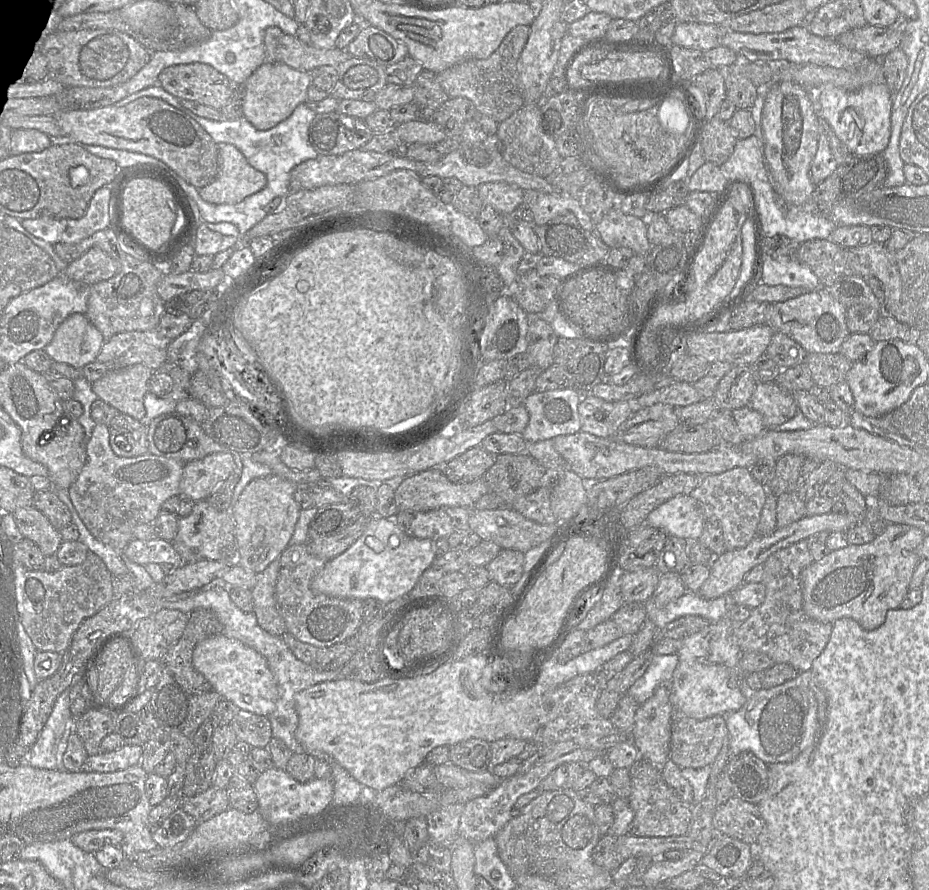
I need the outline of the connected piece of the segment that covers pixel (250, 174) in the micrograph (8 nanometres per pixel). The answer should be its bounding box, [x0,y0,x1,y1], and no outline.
[199,144,266,204]

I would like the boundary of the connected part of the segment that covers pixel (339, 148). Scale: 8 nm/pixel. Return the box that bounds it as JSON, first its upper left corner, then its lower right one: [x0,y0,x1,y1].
[308,112,373,155]

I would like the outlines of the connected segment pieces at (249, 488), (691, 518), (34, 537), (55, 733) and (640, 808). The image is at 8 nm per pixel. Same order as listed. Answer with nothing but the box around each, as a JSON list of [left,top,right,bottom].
[[232,474,301,574],[645,494,705,541],[12,507,63,557],[20,688,74,770],[627,757,691,837]]

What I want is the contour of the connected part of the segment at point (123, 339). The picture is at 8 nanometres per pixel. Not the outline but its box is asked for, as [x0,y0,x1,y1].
[81,329,171,383]

